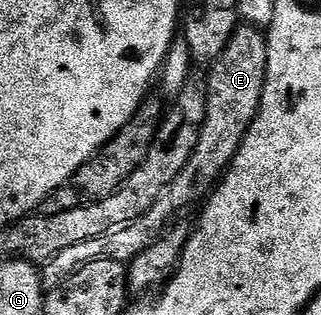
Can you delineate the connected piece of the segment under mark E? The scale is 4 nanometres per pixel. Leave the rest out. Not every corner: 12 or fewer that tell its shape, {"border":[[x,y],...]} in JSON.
{"border":[[245,23],[208,70],[207,119],[143,219],[46,261],[46,290],[132,263],[208,198],[261,110],[266,34]]}

